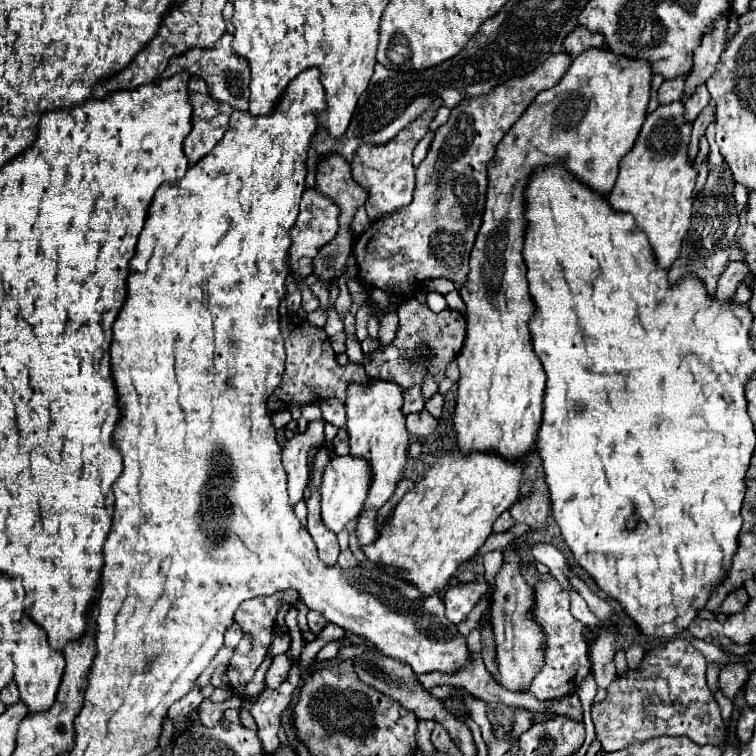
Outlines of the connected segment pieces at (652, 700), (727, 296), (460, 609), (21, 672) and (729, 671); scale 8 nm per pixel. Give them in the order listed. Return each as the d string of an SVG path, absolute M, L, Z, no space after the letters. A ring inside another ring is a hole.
M675 638L665 642L665 646L653 648L641 662L641 670L627 670L623 676L617 676L607 688L607 698L599 704L593 704L591 718L595 724L595 734L601 740L605 752L615 752L627 748L635 742L647 742L657 736L687 736L697 744L723 744L725 726L719 716L719 706L711 696L711 690L705 682L707 662L705 658L689 644L687 638Z
M729 262L727 270L719 276L717 294L715 294L715 298L719 302L727 304L727 300L731 300L735 296L735 290L739 284L739 270L743 270L743 266L739 266L739 262Z
M471 582L471 584L449 584L443 596L445 602L445 612L451 622L459 624L461 620L467 618L471 608L479 602L479 598L487 592L485 582Z
M27 616L21 620L21 630L19 630L13 660L15 660L15 668L17 668L15 682L19 686L23 704L29 708L31 714L49 710L55 702L55 696L57 696L57 690L61 684L61 676L65 670L65 658L63 658L63 654L49 648L45 632L35 622L31 622Z
M727 666L719 672L719 688L729 700L733 700L737 692L743 688L743 684L747 682L747 678L749 674L747 670L743 670L743 666Z

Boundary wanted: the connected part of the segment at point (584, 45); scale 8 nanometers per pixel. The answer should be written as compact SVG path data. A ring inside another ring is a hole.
M579 26L575 28L563 42L563 50L571 56L571 58L577 58L579 54L583 54L585 50L589 48L603 48L603 36L601 34L595 34L595 32L589 32L587 28Z

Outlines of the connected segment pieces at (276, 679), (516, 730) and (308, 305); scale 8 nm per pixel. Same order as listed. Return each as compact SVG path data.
M287 654L275 656L273 662L271 662L271 668L269 668L267 676L265 676L265 686L267 686L267 688L277 688L277 686L287 678L289 670L291 670L291 660L289 660L289 656L287 656Z
M517 710L515 712L515 718L513 718L513 730L511 730L511 736L513 738L519 738L519 734L523 734L531 724L533 724L533 712L529 710Z
M309 288L301 290L301 296L303 296L303 310L305 310L307 314L319 308L319 298L317 298Z

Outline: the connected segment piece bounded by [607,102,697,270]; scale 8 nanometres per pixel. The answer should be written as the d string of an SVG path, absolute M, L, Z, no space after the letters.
M671 102L667 106L657 106L657 110L647 116L633 150L621 160L617 182L607 196L613 210L627 212L635 218L637 228L649 238L657 266L663 270L669 270L679 256L681 240L691 222L697 172L687 162L689 138L691 124L683 118L683 104Z

